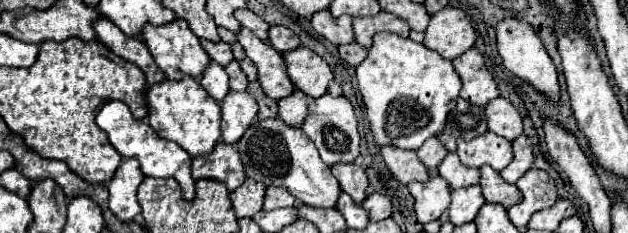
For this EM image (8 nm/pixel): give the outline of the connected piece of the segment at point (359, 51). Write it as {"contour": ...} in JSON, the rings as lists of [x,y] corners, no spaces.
{"contour":[[[356,42],[340,46],[340,48],[338,48],[338,52],[340,52],[340,58],[342,58],[342,60],[346,60],[350,66],[358,66],[358,64],[366,58],[366,54],[368,54],[368,50],[366,50],[364,46],[356,44]]]}

